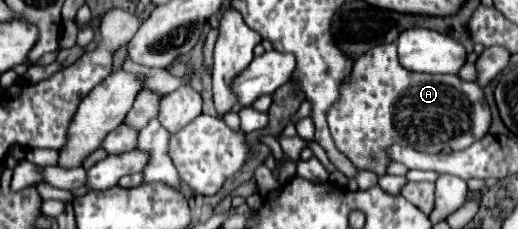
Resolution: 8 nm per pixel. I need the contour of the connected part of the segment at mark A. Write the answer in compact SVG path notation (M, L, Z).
M392 42L370 48L354 62L352 72L340 84L340 98L326 112L326 122L330 126L334 144L338 144L338 150L344 152L358 170L370 170L376 176L384 176L390 164L388 148L392 144L410 146L426 154L436 154L442 148L464 150L490 130L492 114L484 98L484 92L476 82L466 82L460 76L448 76L448 74L410 72L404 66L400 66L396 44Z

